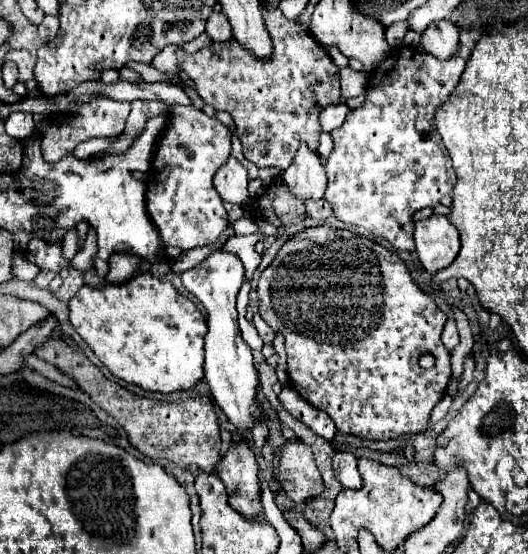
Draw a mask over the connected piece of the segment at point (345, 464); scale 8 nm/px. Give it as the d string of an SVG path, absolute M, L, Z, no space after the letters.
M335 451L333 455L333 473L343 487L351 487L351 489L361 487L361 477L355 459L357 457L347 451Z

